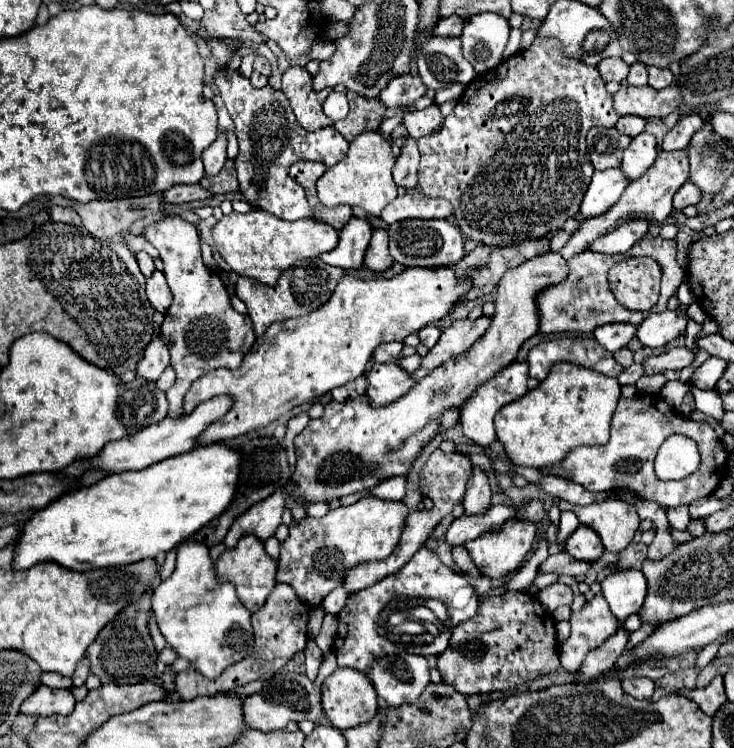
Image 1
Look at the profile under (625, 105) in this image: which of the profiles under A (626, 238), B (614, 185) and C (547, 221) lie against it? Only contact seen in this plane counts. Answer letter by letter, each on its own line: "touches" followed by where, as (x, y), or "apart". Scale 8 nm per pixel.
A: apart
B: apart
C: touches (613, 108)

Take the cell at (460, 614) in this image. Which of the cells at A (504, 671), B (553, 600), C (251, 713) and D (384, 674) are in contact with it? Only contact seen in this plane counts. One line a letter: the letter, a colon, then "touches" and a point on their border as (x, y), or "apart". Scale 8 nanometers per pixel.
A: touches (458, 624)
B: apart
C: touches (335, 657)
D: touches (394, 654)

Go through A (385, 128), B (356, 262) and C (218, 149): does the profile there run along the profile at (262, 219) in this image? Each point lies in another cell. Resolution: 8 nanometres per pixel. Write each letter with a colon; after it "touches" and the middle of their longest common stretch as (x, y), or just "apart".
A: apart
B: touches (334, 247)
C: apart

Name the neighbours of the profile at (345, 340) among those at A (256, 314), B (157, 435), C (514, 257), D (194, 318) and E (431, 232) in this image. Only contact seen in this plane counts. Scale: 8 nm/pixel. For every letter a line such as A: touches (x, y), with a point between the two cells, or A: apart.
A: touches (305, 314)
B: touches (218, 419)
C: touches (464, 275)
D: touches (215, 370)
E: touches (428, 266)

